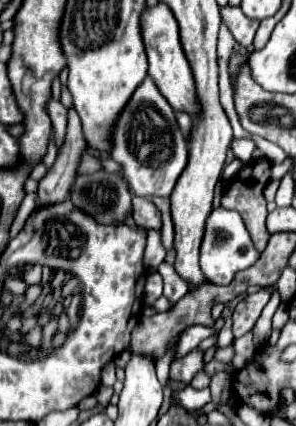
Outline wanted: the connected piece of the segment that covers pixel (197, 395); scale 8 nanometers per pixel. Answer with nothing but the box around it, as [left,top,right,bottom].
[178,386,210,410]

